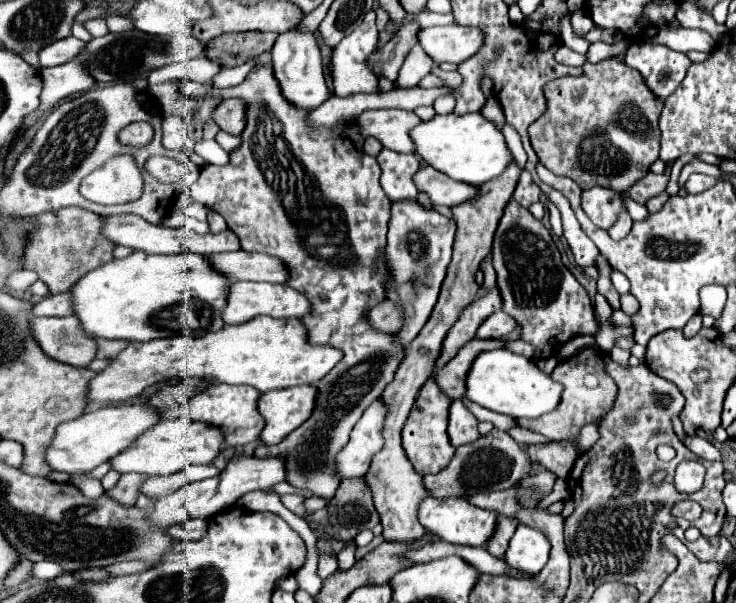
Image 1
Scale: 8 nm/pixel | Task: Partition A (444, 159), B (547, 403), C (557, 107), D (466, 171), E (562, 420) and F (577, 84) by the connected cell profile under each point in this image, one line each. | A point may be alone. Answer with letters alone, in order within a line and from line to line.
A D
B
C F
E

